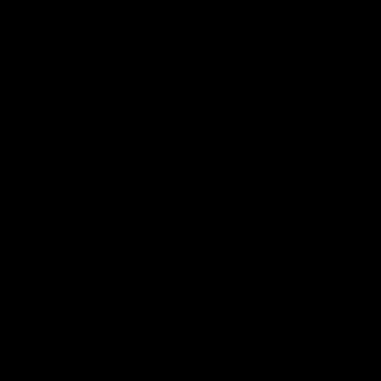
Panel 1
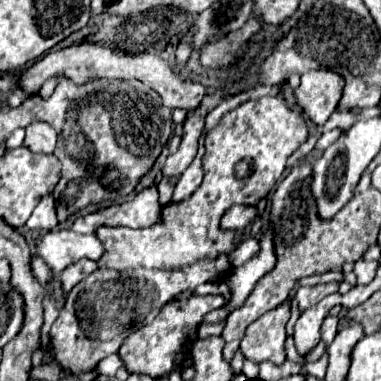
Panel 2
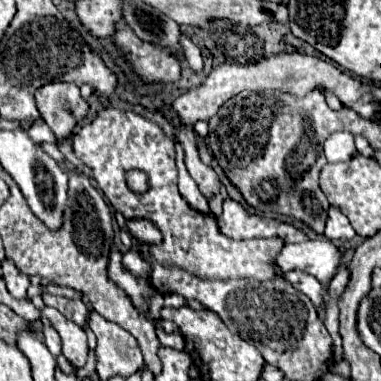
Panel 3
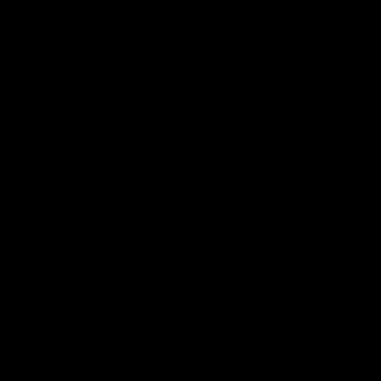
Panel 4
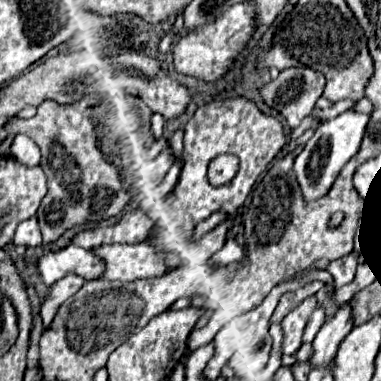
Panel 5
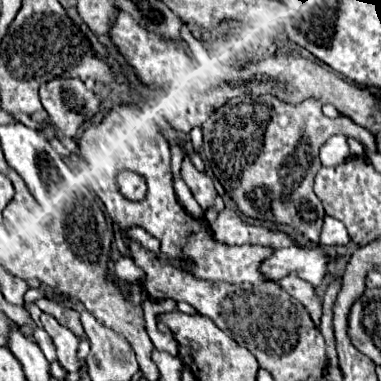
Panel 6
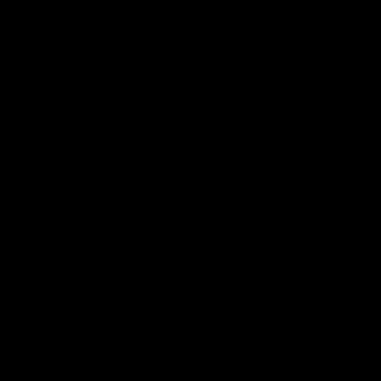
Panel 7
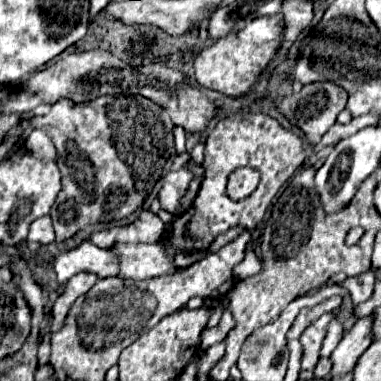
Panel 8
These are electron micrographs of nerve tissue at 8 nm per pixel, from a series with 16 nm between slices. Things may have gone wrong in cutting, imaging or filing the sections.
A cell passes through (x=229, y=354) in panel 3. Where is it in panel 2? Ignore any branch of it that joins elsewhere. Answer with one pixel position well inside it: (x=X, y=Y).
(x=156, y=350)

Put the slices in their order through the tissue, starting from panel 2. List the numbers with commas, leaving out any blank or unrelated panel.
2, 3, 6, 5, 8

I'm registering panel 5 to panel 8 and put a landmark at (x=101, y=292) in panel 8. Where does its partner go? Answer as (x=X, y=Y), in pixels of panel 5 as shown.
(x=89, y=295)

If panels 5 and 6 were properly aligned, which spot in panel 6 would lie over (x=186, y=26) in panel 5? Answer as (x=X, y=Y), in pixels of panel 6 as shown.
(x=176, y=34)

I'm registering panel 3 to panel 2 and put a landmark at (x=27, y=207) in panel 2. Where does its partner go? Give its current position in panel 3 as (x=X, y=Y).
(x=353, y=216)

